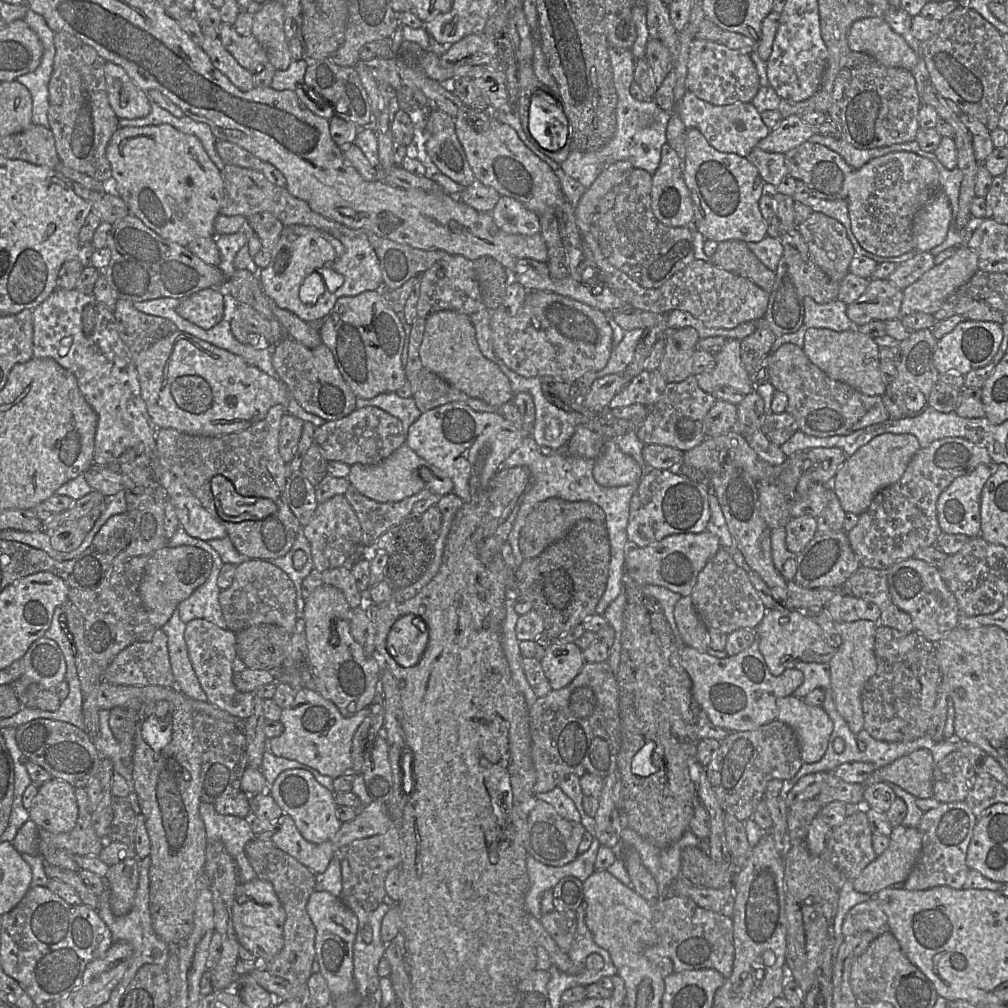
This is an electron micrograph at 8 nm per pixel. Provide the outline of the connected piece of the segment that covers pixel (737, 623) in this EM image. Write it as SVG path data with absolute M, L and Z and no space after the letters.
M723 547L698 574L691 599L707 629L719 630L726 635L741 628L755 629L767 611L747 572L735 563L730 550Z

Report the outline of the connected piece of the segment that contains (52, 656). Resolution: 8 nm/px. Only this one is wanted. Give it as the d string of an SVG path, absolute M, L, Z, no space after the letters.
M40 638L32 643L21 658L24 675L45 689L56 689L65 680L66 662L53 640Z

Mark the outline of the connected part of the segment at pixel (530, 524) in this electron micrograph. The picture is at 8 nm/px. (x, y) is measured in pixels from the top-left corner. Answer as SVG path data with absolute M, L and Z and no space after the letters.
M551 497L539 503L526 518L519 536L519 547L525 559L534 558L542 553L550 544L562 539L580 520L605 522L604 511L595 503L589 501L567 501Z

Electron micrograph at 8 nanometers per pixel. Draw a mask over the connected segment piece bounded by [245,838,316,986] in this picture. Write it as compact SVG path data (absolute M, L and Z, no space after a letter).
M255 838L245 845L245 854L256 873L256 878L270 882L284 908L286 920L284 923L284 944L280 952L267 964L265 969L296 986L305 986L312 974L312 964L315 960L314 924L307 912L307 903L315 891L315 874L292 856L274 846L271 840Z

